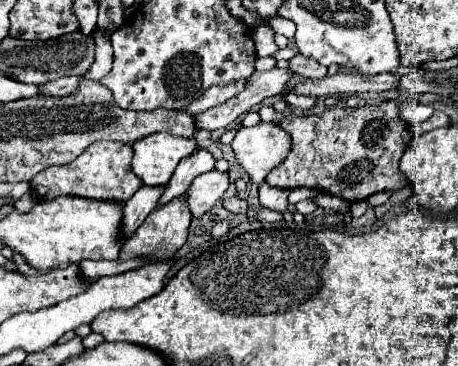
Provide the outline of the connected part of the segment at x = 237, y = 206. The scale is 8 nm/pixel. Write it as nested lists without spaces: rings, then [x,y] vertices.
[[[225,198],[223,206],[225,206],[229,212],[233,212],[233,214],[245,214],[245,212],[251,210],[249,202],[247,202],[247,200],[241,200],[241,198]]]

